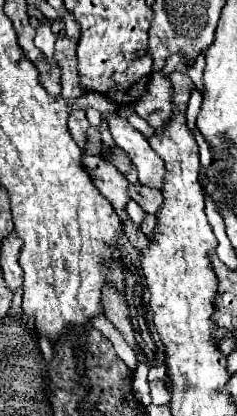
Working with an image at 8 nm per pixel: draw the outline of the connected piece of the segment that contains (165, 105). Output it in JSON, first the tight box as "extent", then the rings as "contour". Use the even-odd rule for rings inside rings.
{"extent":[133,73,171,129],"contour":[[[153,73],[149,77],[149,89],[143,97],[133,101],[133,109],[153,129],[161,129],[171,115],[171,93],[171,81],[161,73]]]}

